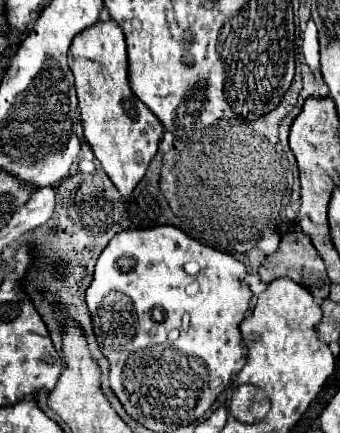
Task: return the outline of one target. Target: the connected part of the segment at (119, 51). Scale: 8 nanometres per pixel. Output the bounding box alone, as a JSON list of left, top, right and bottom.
[69,21,165,195]

